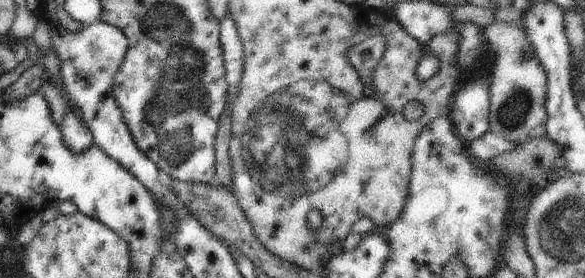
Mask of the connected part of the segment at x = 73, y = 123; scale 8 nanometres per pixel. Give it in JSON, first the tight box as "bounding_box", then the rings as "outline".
{"bounding_box":[59,106,94,154],"outline":[[[72,106],[68,107],[59,128],[66,147],[75,154],[86,151],[94,144],[93,133]]]}

